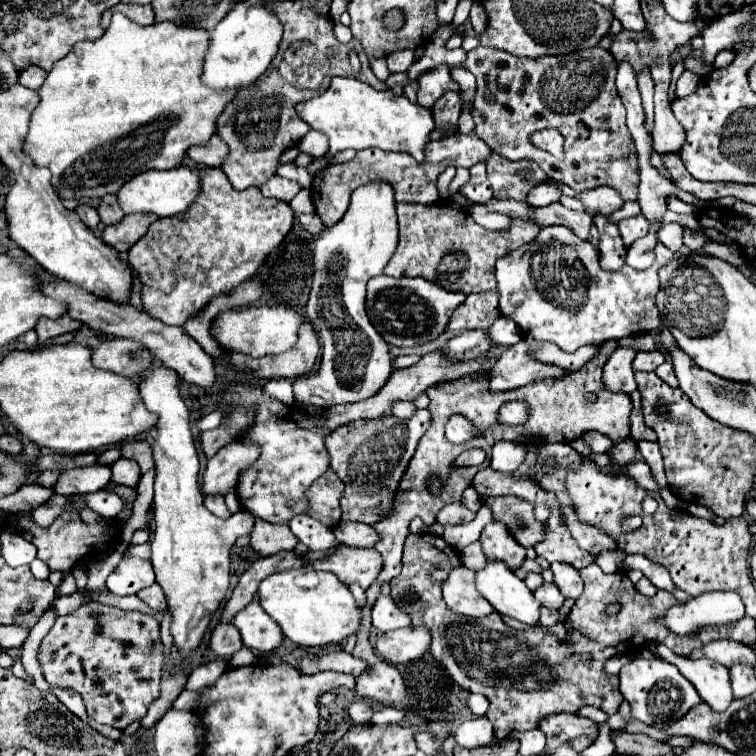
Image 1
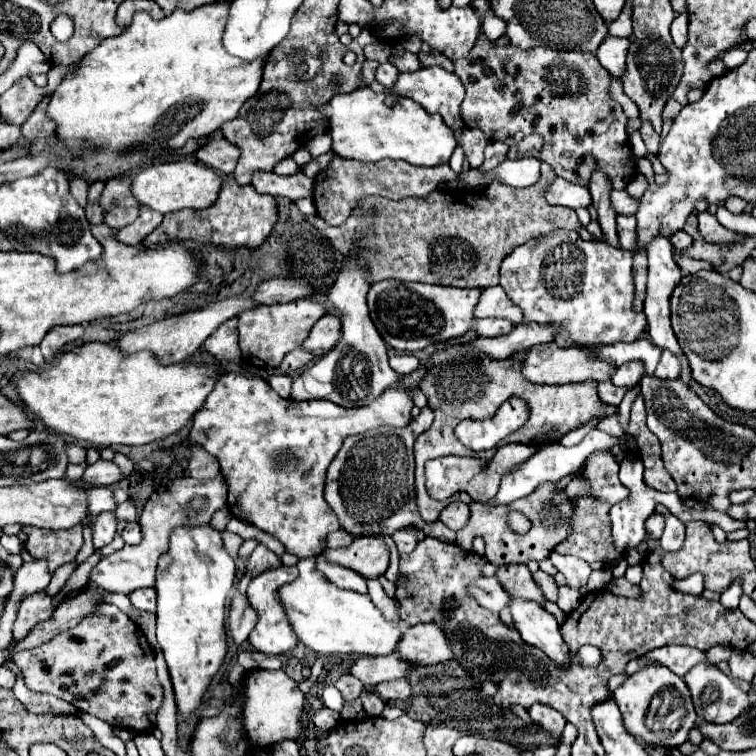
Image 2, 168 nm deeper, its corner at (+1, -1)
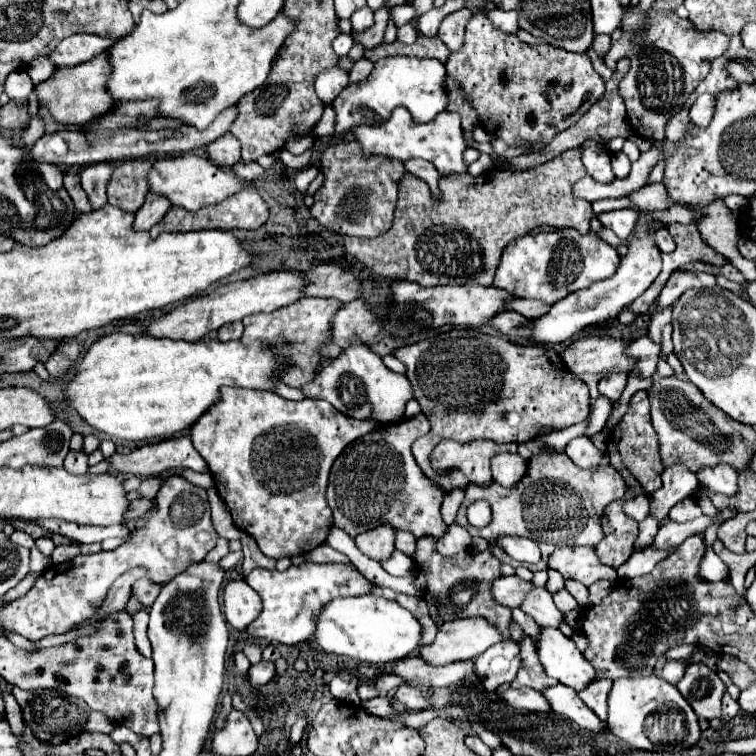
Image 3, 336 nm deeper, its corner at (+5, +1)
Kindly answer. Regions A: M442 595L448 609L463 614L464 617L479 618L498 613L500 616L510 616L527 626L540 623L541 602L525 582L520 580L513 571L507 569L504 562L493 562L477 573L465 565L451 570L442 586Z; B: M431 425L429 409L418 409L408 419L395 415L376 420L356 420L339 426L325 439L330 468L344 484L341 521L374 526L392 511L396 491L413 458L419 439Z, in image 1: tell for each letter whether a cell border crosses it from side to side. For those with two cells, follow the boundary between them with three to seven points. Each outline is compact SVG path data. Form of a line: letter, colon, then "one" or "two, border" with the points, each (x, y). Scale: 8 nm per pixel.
A: two, border (476, 573), (474, 578), (475, 588), (496, 612)
B: one

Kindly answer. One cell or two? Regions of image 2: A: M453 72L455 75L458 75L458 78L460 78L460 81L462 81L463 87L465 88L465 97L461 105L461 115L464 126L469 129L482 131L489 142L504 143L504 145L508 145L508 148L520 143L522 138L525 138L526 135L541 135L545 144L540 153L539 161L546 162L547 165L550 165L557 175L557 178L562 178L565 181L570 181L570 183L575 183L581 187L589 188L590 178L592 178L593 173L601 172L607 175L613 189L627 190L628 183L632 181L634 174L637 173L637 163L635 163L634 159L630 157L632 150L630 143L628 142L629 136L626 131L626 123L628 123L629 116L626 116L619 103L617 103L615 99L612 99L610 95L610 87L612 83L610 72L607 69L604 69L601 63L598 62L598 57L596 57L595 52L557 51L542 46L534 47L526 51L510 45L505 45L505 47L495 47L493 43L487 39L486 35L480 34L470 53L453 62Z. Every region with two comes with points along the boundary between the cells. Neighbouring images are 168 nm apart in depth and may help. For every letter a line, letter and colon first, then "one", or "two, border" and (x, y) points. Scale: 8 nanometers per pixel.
A: one

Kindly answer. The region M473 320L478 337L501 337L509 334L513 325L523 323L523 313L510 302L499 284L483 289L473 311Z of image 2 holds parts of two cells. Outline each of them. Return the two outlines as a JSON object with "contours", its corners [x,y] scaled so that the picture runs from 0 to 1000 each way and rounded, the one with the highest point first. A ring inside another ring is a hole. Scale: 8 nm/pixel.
{"contours":[[[[661,376],[643,380],[635,389],[632,402],[626,411],[626,423],[639,421],[671,422],[671,426],[677,426],[679,430],[692,427],[690,411],[675,399]]],[[[639,421],[626,426],[626,435],[632,440],[632,446],[663,446],[673,442],[679,435],[677,426],[661,421]]]]}

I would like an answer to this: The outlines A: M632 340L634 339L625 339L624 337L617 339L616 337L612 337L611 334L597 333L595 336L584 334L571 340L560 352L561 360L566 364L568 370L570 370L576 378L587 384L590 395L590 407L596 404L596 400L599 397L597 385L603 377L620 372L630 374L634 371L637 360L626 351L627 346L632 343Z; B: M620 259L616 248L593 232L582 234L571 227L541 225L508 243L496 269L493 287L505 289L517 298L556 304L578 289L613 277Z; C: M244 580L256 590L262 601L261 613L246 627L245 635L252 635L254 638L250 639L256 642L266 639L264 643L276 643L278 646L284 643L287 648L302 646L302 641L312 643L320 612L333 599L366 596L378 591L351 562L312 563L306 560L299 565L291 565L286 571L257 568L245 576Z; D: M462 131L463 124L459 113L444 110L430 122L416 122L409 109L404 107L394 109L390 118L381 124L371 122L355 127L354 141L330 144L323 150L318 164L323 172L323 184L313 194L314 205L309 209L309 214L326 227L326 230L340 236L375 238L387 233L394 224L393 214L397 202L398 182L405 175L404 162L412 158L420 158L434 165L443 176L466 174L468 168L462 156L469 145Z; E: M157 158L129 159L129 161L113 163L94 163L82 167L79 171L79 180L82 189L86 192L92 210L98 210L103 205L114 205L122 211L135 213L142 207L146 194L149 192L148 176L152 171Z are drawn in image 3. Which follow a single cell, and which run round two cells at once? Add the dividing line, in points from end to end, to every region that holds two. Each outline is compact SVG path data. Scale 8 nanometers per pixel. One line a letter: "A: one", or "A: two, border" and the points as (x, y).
A: one
B: one
C: one
D: two, border (355, 139), (367, 153), (378, 153), (397, 158), (403, 162)
E: two, border (116, 165), (106, 185), (107, 201)

